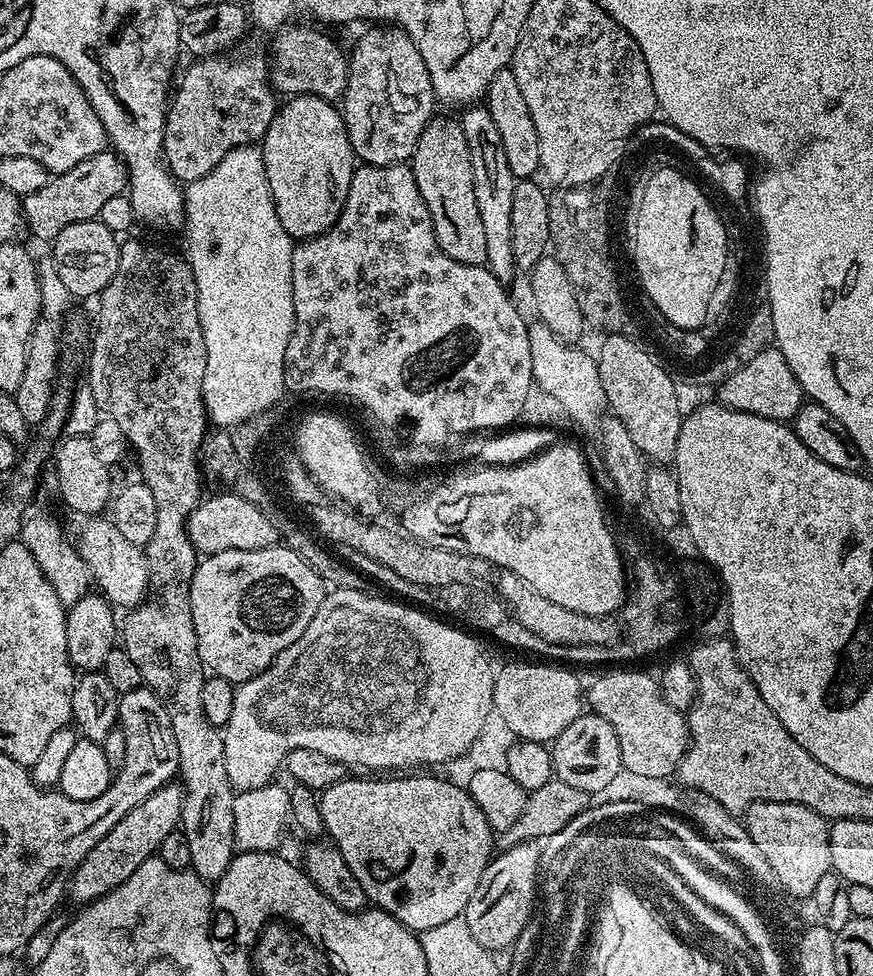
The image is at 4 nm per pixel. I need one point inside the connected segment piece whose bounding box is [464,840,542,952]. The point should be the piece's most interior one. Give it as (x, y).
(509, 886)

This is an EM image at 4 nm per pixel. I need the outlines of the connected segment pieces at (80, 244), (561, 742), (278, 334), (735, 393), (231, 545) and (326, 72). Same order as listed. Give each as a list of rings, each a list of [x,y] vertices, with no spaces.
[[[98,218],[83,220],[66,226],[66,230],[62,230],[62,234],[58,234],[56,239],[51,241],[50,259],[54,270],[58,270],[58,278],[62,278],[62,283],[73,298],[96,298],[118,270],[120,245],[117,233],[106,230],[106,226],[102,226]]]
[[[591,710],[585,711],[578,718],[574,718],[574,722],[570,722],[570,726],[566,726],[566,730],[562,730],[562,734],[558,734],[558,738],[551,741],[550,751],[555,779],[567,782],[568,785],[574,786],[578,790],[586,790],[589,794],[606,791],[615,782],[616,775],[621,775],[622,772],[618,734],[614,734],[614,726],[610,726],[610,722],[606,722],[606,718],[596,715]]]
[[[247,144],[238,146],[210,170],[202,178],[198,178],[192,184],[183,189],[184,194],[184,222],[186,233],[188,232],[188,252],[186,259],[192,265],[194,282],[196,283],[196,293],[198,294],[198,322],[202,322],[202,338],[206,342],[206,374],[202,382],[204,391],[204,409],[208,412],[209,421],[216,424],[217,429],[231,430],[253,418],[256,414],[261,414],[262,410],[281,403],[282,396],[285,395],[284,386],[284,359],[286,358],[286,346],[290,342],[290,334],[296,319],[294,318],[294,294],[292,293],[292,249],[294,241],[291,236],[282,230],[282,222],[278,222],[278,210],[274,210],[274,198],[270,194],[270,186],[266,182],[266,166],[264,165],[263,151],[257,145]]]
[[[775,346],[762,350],[762,354],[754,354],[750,362],[719,383],[718,391],[719,403],[728,408],[781,422],[791,422],[806,402],[798,378],[794,378],[790,366],[786,366],[786,358],[782,358],[780,349]]]
[[[221,491],[221,496],[201,499],[192,513],[188,515],[188,537],[197,553],[213,556],[226,550],[262,550],[277,543],[277,521],[271,515],[262,514],[258,507],[252,506],[244,498],[234,493]]]
[[[285,26],[279,29],[279,31],[275,33],[277,56],[276,56],[276,64],[274,60],[274,67],[271,69],[271,72],[270,72],[271,83],[275,85],[275,87],[279,89],[281,93],[283,93],[282,91],[284,91],[286,94],[285,97],[288,97],[288,98],[291,98],[294,96],[309,95],[309,96],[321,96],[323,100],[327,100],[329,102],[339,101],[341,97],[343,97],[344,95],[344,91],[346,90],[346,82],[348,81],[348,56],[346,55],[345,49],[343,52],[343,50],[340,49],[339,46],[336,45],[335,42],[332,41],[331,38],[328,37],[327,34],[324,32],[315,32],[315,30],[312,28],[292,28],[292,27],[293,26]]]

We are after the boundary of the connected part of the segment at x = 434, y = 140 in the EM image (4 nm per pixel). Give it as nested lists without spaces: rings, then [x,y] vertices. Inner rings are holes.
[[[433,115],[418,138],[410,167],[418,182],[418,190],[426,202],[426,210],[430,210],[438,246],[442,246],[442,250],[446,254],[450,254],[450,258],[463,264],[487,265],[486,238],[482,227],[482,217],[478,214],[478,202],[474,198],[474,166],[470,162],[470,146],[466,142],[466,134],[462,134],[459,119],[452,117],[451,120],[448,116]]]

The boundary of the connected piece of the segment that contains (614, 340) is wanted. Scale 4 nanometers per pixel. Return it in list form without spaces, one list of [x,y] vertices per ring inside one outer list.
[[[608,334],[601,340],[604,341],[600,344],[600,353],[595,353],[594,359],[611,415],[626,426],[630,438],[634,438],[634,446],[649,461],[660,466],[675,461],[682,411],[671,374],[633,337]]]

